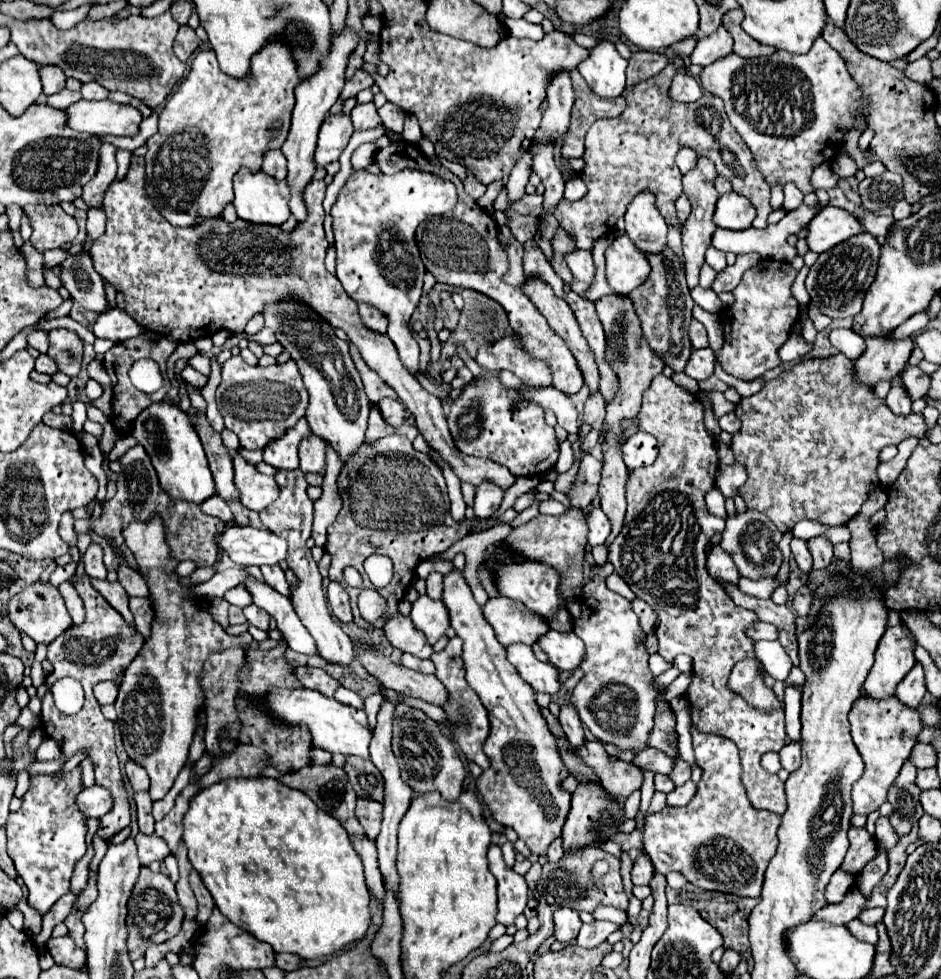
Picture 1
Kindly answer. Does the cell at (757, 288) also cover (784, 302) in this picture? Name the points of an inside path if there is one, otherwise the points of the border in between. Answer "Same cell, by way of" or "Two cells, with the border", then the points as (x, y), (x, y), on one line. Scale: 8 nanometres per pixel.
Same cell, by way of (771, 300)

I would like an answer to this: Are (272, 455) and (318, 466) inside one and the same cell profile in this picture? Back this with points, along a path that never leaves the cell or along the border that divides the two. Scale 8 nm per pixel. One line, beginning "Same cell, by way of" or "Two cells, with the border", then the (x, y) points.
Two cells, with the border (299, 469), (299, 442), (303, 440), (304, 437), (307, 437), (309, 436), (309, 434), (312, 433)

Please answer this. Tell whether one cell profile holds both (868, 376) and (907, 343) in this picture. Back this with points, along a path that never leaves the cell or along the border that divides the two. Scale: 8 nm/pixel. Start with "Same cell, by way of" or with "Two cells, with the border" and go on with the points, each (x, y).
Same cell, by way of (876, 363)

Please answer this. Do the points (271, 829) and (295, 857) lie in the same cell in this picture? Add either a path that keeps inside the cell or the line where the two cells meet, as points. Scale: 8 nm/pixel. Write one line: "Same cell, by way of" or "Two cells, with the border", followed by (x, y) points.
Same cell, by way of (280, 847)

